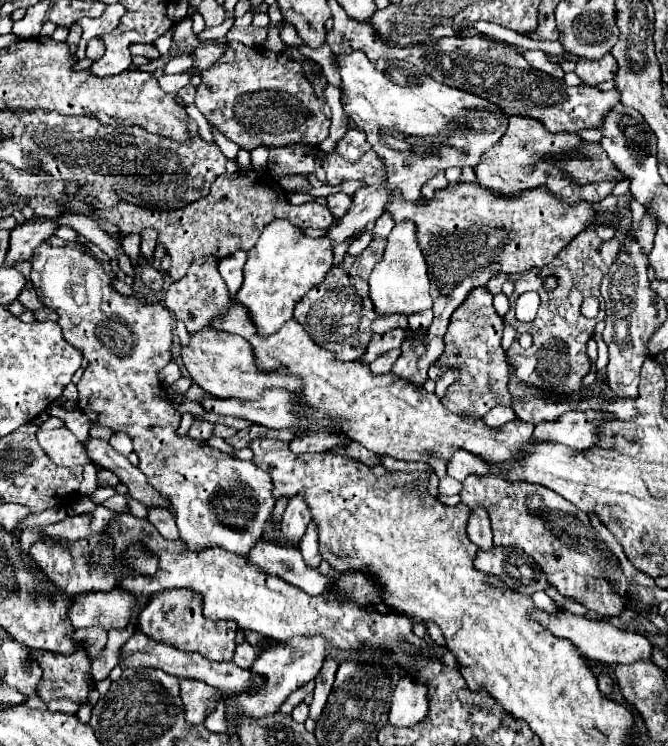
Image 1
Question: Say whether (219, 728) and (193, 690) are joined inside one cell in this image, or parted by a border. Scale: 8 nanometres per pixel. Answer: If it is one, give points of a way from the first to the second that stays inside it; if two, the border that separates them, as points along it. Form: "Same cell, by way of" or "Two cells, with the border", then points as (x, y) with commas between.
Two cells, with the border (203, 725), (203, 723), (206, 721), (208, 710), (213, 710), (216, 707), (216, 704), (218, 703), (219, 697), (224, 697)

